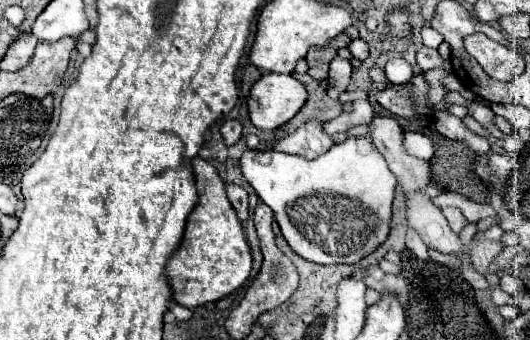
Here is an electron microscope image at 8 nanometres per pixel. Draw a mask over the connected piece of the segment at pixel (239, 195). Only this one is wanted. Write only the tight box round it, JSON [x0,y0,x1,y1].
[226,184,248,222]

